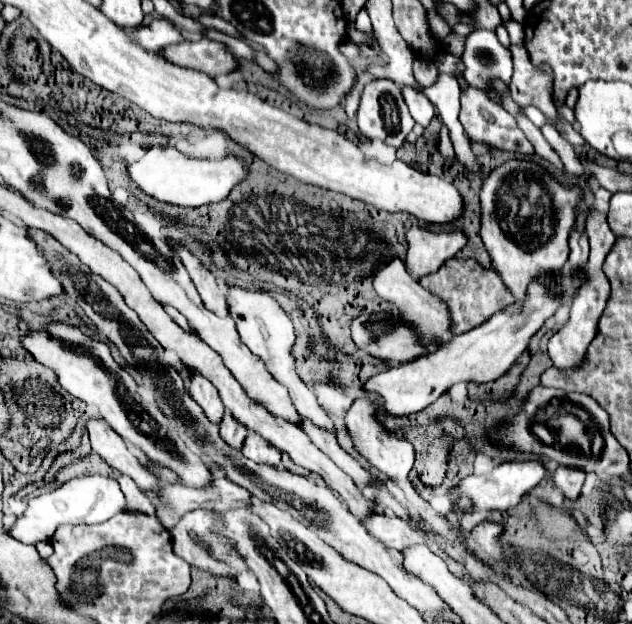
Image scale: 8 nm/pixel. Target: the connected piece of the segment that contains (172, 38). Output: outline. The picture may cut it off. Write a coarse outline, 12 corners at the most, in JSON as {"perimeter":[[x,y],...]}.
{"perimeter":[[166,18],[142,26],[142,46],[162,52],[186,40]]}

